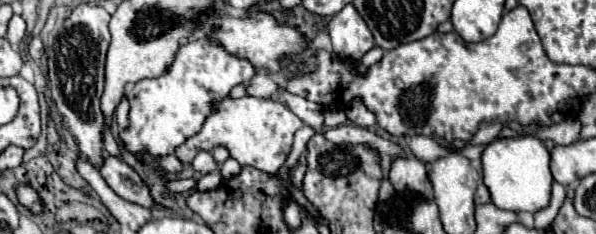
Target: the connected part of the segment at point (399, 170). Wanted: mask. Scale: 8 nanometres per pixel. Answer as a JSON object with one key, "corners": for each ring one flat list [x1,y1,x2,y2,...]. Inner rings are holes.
{"corners":[[407,156,391,158,387,178,389,178,389,182,393,184,395,190,411,188,419,194,433,194,425,164,419,162,417,158,407,158]]}

